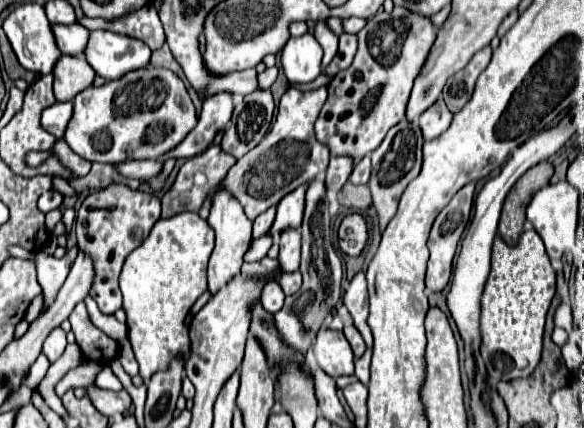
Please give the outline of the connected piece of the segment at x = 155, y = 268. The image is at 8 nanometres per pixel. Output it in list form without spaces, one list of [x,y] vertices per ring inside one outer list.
[[[179,212],[171,218],[159,218],[149,236],[139,248],[135,248],[123,266],[119,288],[123,294],[123,308],[127,312],[129,340],[139,362],[139,374],[149,380],[155,372],[163,372],[175,358],[187,360],[191,356],[191,338],[185,318],[195,300],[207,290],[207,260],[213,252],[215,230],[197,212]]]

